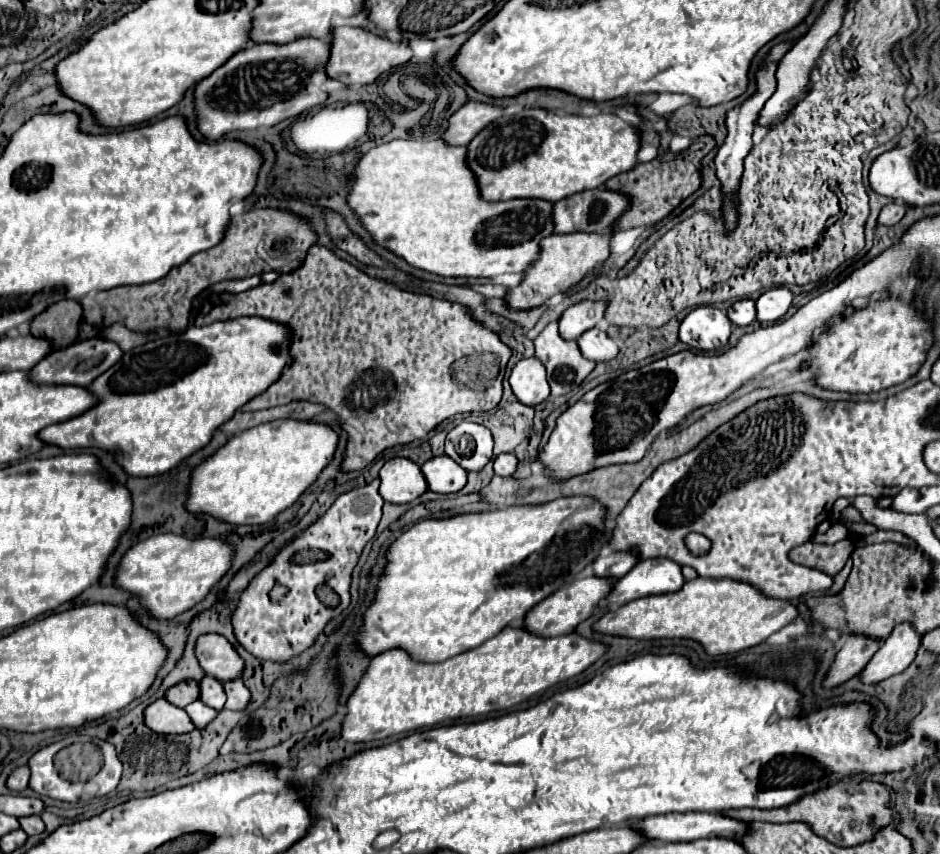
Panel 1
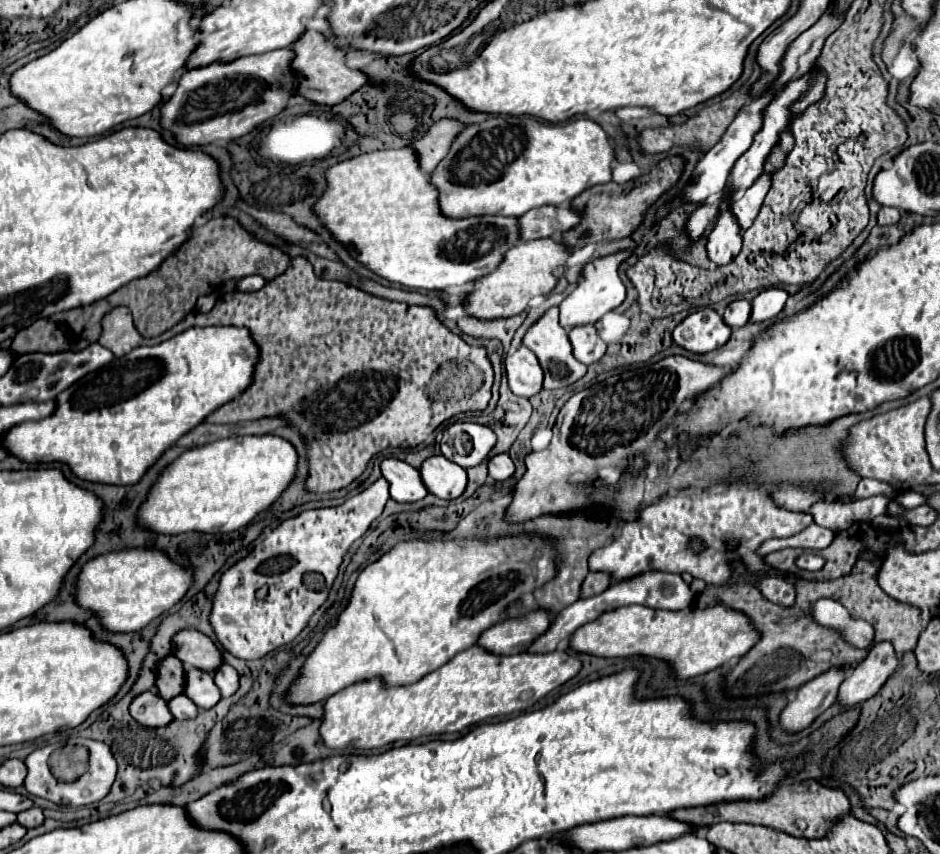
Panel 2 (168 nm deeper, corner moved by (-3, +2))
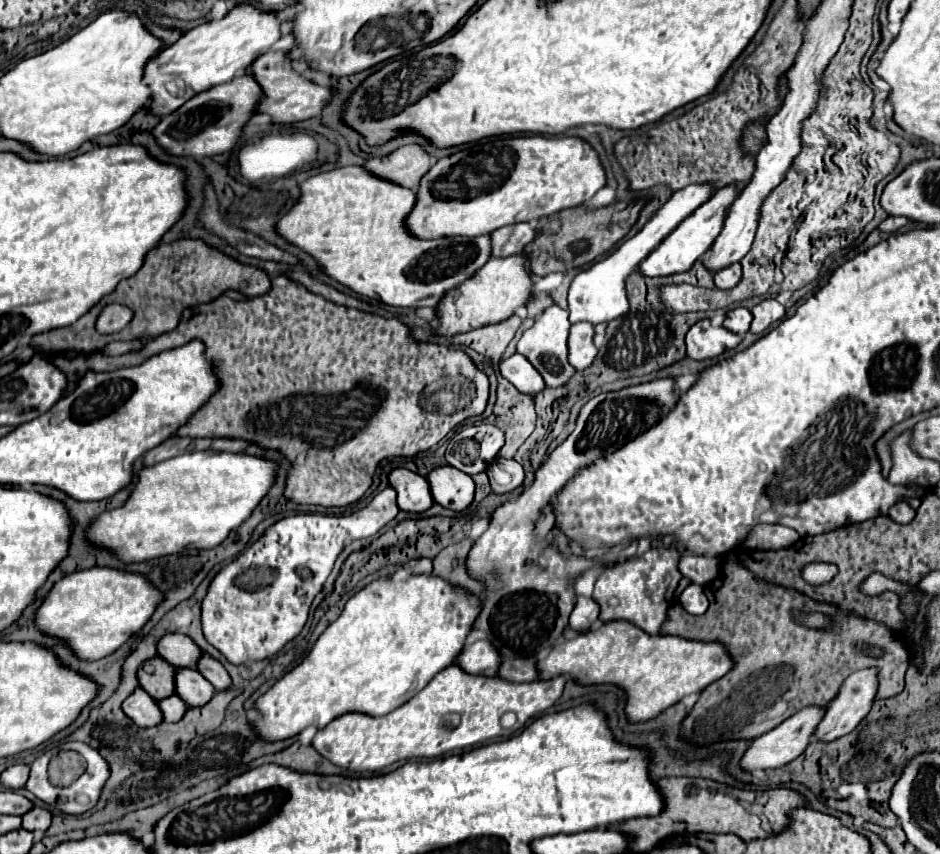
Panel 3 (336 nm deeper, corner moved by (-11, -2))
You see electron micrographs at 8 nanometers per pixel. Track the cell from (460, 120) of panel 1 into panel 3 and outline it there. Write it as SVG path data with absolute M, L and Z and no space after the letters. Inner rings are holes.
M416 144L402 146L390 156L384 158L370 158L362 166L392 184L400 184L402 188L414 190L418 188L418 180L428 172L428 168L434 164L434 160Z

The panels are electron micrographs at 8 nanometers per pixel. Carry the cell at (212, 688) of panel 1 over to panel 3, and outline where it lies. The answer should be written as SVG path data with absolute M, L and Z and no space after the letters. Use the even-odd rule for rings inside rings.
M178 668L174 674L174 686L176 696L180 696L188 706L204 706L206 700L214 696L212 684L192 668Z

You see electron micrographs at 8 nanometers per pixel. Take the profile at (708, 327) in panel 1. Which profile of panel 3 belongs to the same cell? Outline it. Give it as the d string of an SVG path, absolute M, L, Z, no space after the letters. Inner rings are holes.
M710 320L696 322L686 334L688 358L692 360L708 360L716 358L726 350L736 348L742 342L740 334L732 334L730 330L718 326L714 328Z

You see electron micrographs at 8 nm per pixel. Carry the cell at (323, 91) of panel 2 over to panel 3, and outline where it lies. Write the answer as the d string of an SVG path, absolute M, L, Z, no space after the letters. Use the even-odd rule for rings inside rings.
M268 52L258 56L254 64L250 64L250 74L254 76L264 94L254 108L254 114L268 114L274 124L292 124L318 116L332 96L332 90L328 86L316 86L310 80L302 78L298 72L294 72L284 52Z

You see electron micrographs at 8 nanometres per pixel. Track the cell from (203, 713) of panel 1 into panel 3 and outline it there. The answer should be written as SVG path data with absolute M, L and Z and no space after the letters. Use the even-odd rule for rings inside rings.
M172 694L168 698L158 700L158 708L162 712L162 720L164 722L178 722L184 716L184 712L186 712L188 706L184 704L182 698L178 698L176 694Z

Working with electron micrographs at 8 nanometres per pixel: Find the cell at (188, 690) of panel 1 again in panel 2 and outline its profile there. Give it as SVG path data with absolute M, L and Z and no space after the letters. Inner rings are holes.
M168 656L158 666L158 680L156 688L164 700L172 700L174 696L182 694L186 686L186 672L184 664L176 656Z

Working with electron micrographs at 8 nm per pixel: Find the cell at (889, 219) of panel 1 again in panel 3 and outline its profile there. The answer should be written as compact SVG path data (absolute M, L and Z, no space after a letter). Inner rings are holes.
M888 216L888 218L878 226L878 230L886 232L886 234L892 234L892 232L898 232L900 228L904 228L906 224L908 224L908 218L904 218L904 216Z

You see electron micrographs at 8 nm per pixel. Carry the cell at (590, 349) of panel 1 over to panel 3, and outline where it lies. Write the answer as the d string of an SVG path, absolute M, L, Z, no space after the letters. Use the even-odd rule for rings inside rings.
M590 322L572 324L568 336L568 362L572 368L584 370L594 362L598 350L592 344L592 338L594 338L594 326Z

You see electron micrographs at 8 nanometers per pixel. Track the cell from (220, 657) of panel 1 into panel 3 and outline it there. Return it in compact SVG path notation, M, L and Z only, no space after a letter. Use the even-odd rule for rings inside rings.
M166 634L158 640L156 652L174 668L194 668L202 650L186 634Z

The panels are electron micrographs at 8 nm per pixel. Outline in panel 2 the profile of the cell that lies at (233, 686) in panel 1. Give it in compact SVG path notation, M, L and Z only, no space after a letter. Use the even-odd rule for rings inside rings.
M224 664L222 670L220 670L220 668L216 670L216 674L214 674L214 682L216 682L216 686L218 686L220 692L222 692L222 698L230 698L230 696L234 696L236 690L240 688L238 672L236 672L232 666L228 666L228 664Z

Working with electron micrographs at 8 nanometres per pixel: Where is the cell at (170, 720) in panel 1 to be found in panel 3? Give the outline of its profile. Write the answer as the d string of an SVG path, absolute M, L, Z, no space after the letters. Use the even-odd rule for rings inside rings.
M136 688L122 702L122 712L126 716L130 716L130 720L134 720L134 724L144 726L144 728L162 722L162 714L160 714L156 700L150 694L146 694L142 688Z

